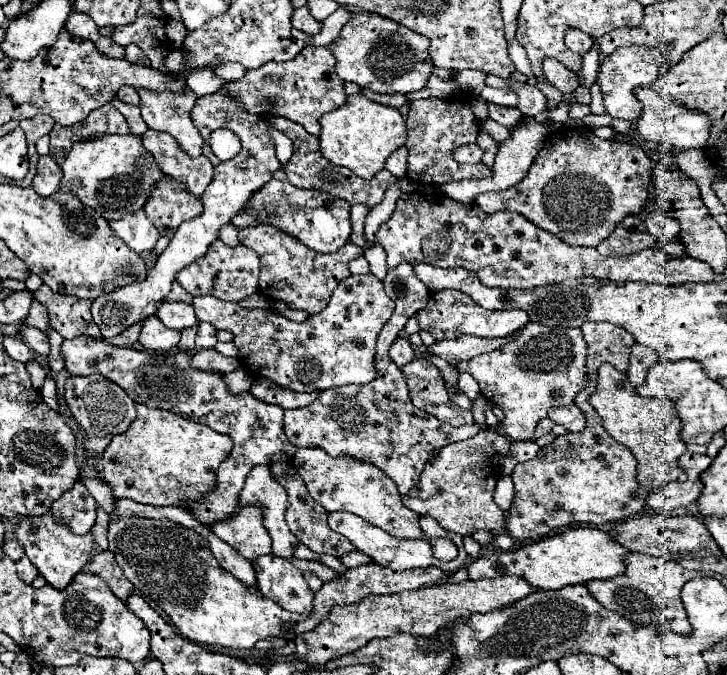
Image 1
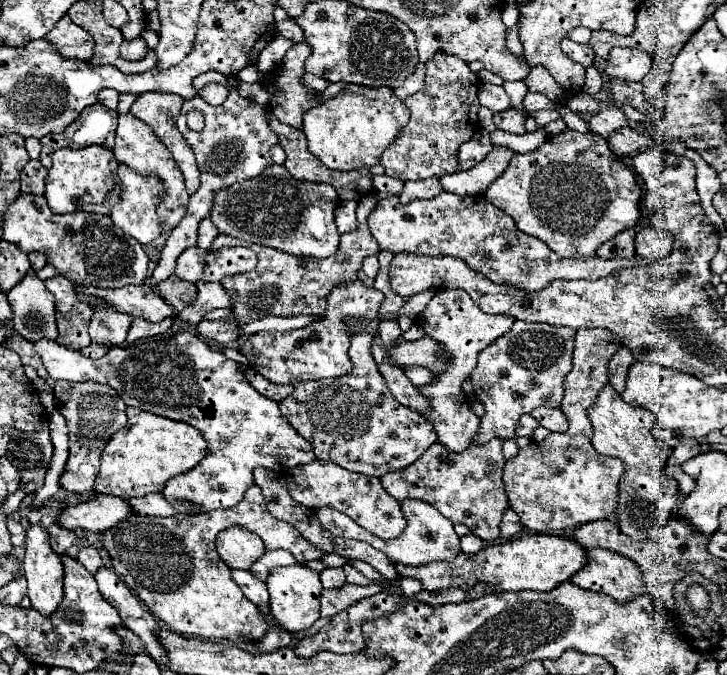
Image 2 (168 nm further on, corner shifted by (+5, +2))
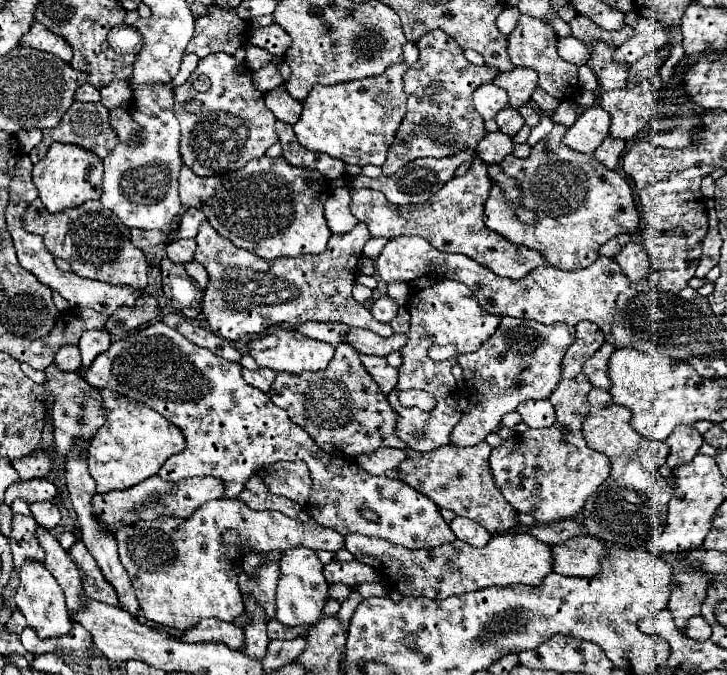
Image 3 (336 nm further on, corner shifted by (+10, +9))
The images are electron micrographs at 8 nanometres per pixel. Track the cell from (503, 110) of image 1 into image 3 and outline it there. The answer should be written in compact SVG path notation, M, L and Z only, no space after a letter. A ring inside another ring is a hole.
M505 107L505 109L501 109L497 115L495 115L495 121L497 121L497 125L499 125L499 131L503 131L503 133L507 133L507 135L511 135L511 137L515 137L517 133L519 133L519 129L523 127L523 117L519 115L519 111L517 109L513 109L513 107Z

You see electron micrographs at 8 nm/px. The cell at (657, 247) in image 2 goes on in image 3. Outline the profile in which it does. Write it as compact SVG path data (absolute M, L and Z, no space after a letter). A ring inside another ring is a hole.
M631 241L629 245L625 245L621 255L615 257L615 261L621 265L621 269L625 271L625 275L631 281L641 279L649 271L649 267L651 267L649 253L647 253L645 245L639 243L639 241Z

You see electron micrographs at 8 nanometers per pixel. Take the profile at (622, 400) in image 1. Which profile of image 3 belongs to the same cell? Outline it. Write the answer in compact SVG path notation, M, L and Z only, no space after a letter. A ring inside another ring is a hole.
M593 387L587 397L591 411L583 419L583 435L591 449L609 457L611 475L585 503L579 521L595 537L609 539L627 547L647 545L663 531L667 519L667 503L675 493L675 487L659 475L659 467L667 461L669 445L639 435L631 427L631 411L617 405L609 391Z

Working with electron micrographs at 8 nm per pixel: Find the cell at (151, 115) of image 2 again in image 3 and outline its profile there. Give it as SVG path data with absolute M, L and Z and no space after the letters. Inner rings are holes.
M261 157L243 169L217 177L197 177L187 165L179 173L179 197L183 207L197 207L207 215L213 229L241 249L255 251L273 261L279 257L299 257L303 253L323 253L331 237L325 221L325 201L331 183L319 173L291 167L283 157Z

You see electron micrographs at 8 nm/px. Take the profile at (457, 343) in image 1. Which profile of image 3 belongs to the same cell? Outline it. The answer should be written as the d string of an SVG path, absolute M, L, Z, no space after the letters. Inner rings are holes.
M351 329L349 335L347 335L347 341L349 341L353 347L357 347L359 353L387 357L391 351L401 351L409 339L407 339L407 335L403 335L403 333L391 335L391 337L385 339L385 337L373 335L373 331Z

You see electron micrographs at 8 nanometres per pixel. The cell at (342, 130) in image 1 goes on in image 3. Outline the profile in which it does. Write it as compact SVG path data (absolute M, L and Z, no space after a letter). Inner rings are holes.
M393 65L373 79L317 85L303 101L301 119L293 125L299 143L309 151L327 153L349 165L383 165L387 147L395 139L395 131L405 117L407 97L403 93L403 73L407 65Z

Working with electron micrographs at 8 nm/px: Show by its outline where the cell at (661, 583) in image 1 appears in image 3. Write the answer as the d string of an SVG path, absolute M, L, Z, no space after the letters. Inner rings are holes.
M573 537L553 547L553 571L565 577L593 579L601 573L605 547L593 537Z

